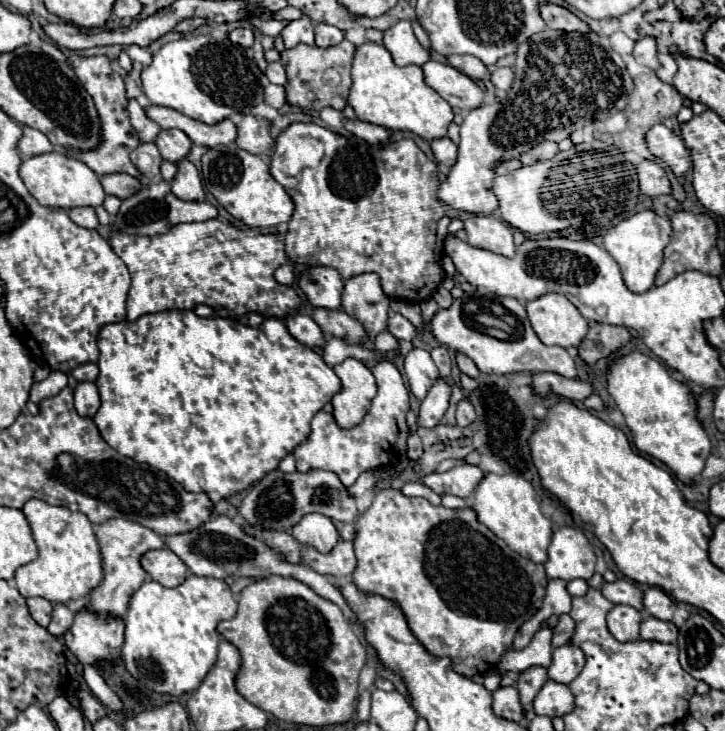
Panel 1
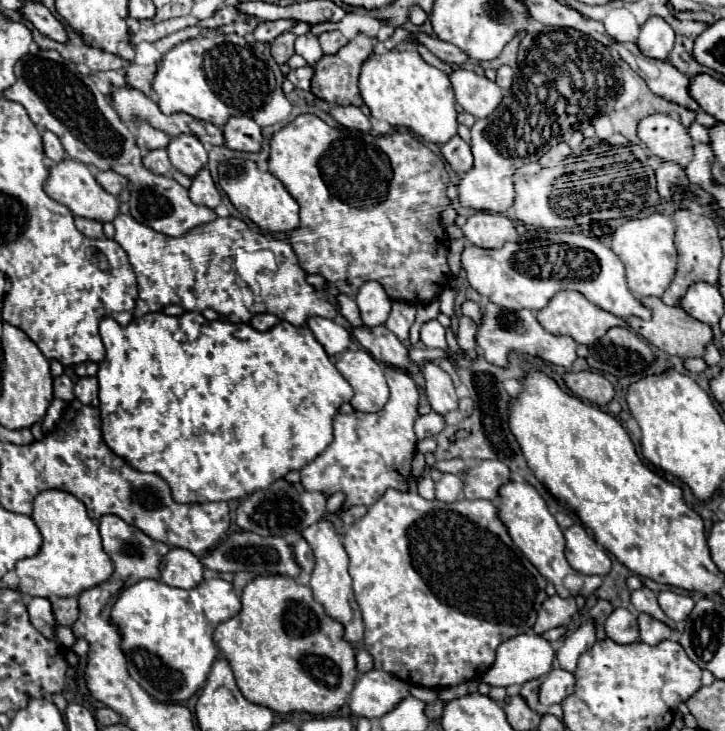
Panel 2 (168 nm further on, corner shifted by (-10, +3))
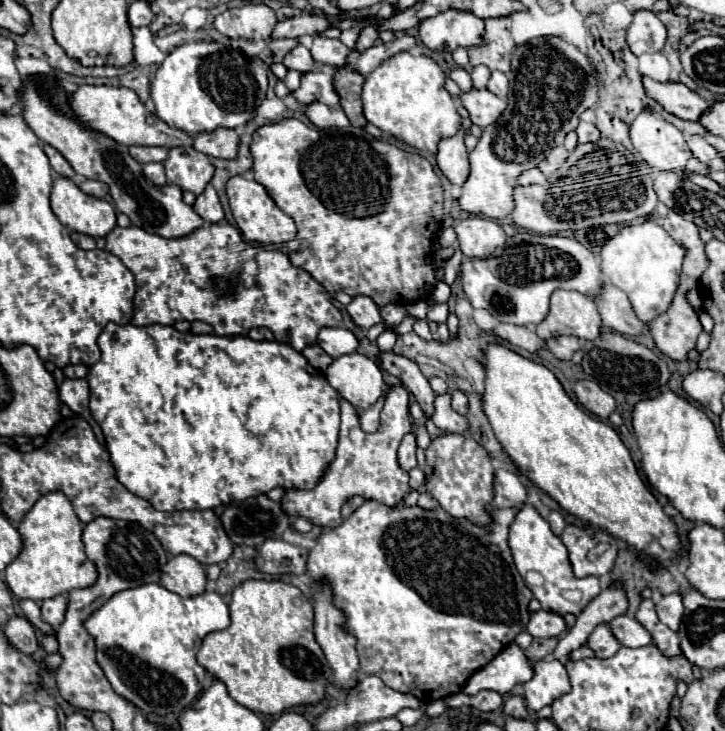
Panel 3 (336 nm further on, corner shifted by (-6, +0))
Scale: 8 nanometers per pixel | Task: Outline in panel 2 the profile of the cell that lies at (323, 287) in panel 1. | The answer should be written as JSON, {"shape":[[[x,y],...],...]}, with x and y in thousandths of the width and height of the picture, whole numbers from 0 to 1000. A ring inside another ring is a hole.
{"shape":[[[469,401],[469,404],[463,406],[463,412],[466,412],[466,417],[469,417],[469,428],[480,436],[483,445],[499,445],[497,428],[494,428],[494,417],[491,417],[491,412],[488,412],[483,404]]]}

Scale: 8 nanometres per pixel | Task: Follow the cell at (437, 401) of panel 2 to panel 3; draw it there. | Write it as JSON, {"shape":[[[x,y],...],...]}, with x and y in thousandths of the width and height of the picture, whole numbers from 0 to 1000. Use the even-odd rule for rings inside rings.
{"shape":[[[612,539],[612,542],[601,542],[601,564],[596,569],[596,577],[607,585],[607,588],[615,588],[615,591],[646,591],[648,588],[648,577],[629,566],[621,555],[621,539]]]}

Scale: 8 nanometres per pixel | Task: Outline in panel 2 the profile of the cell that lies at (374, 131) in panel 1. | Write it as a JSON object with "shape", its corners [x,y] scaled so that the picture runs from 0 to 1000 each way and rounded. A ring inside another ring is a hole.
{"shape":[[[463,146],[461,152],[455,152],[455,157],[474,174],[480,176],[491,176],[491,179],[513,179],[513,168],[510,160],[505,160],[494,146]]]}

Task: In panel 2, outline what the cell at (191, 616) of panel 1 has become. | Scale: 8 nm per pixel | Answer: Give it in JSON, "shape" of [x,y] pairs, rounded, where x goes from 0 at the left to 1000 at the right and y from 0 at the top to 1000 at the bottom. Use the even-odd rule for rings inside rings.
{"shape":[[[306,789],[281,792],[262,808],[234,803],[215,792],[196,792],[182,803],[171,806],[154,830],[154,847],[168,863],[168,888],[177,902],[177,918],[182,929],[215,959],[251,962],[262,956],[284,934],[284,923],[290,921],[290,912],[301,899],[301,882],[292,871],[295,860],[306,850],[328,841],[331,830],[331,817],[326,814],[323,800],[309,795]]]}

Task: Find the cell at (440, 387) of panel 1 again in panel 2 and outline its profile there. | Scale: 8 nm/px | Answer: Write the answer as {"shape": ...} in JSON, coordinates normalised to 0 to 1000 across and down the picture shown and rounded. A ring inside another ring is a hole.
{"shape":[[[593,562],[590,568],[579,568],[571,579],[571,590],[574,590],[574,598],[577,601],[585,601],[585,598],[596,598],[601,592],[607,592],[615,581],[615,573],[612,568],[601,565],[601,562]]]}

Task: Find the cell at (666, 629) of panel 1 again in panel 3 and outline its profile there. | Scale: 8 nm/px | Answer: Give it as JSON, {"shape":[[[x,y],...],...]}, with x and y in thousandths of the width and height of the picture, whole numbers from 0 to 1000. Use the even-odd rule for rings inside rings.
{"shape":[[[858,840],[858,843],[850,843],[844,851],[841,851],[841,862],[847,867],[847,873],[858,881],[858,884],[866,884],[866,886],[883,886],[883,884],[894,884],[897,881],[897,867],[891,867],[891,859]]]}

